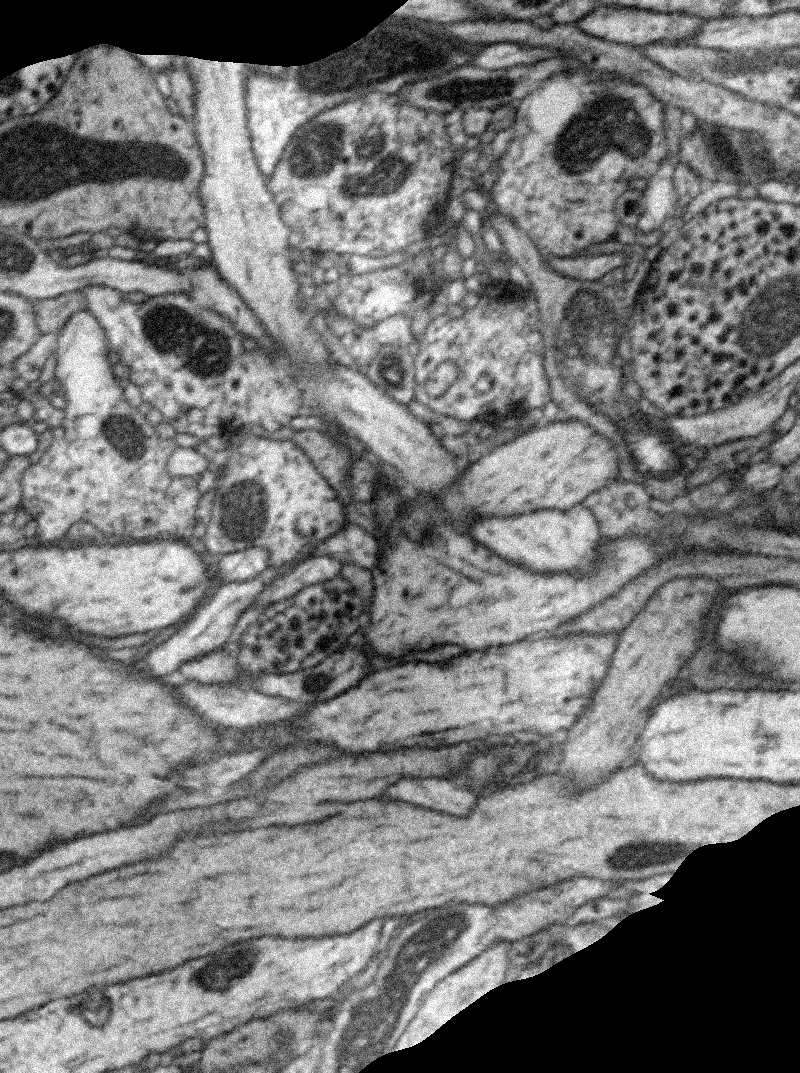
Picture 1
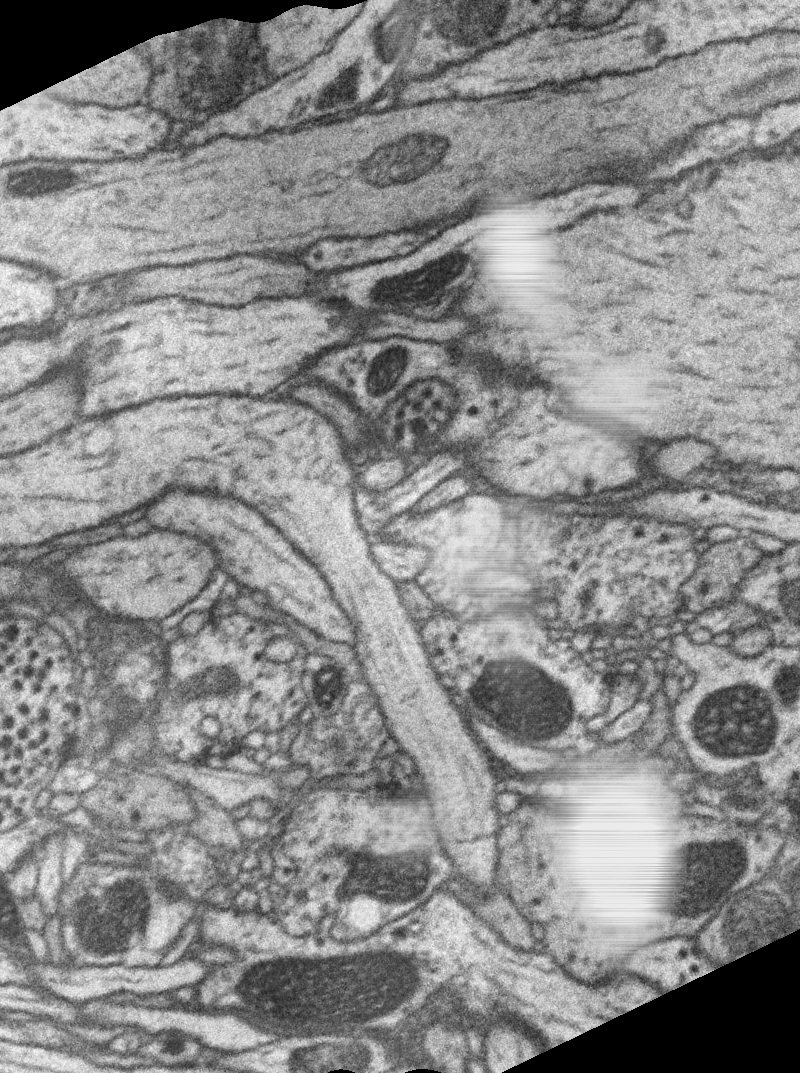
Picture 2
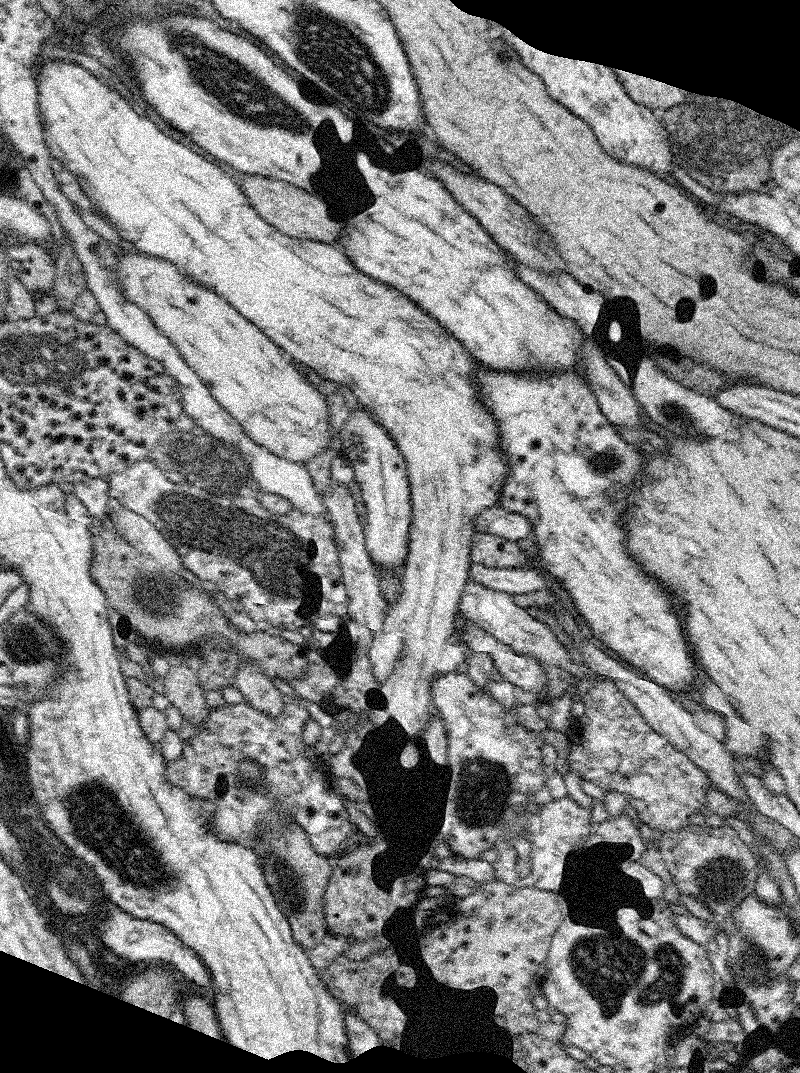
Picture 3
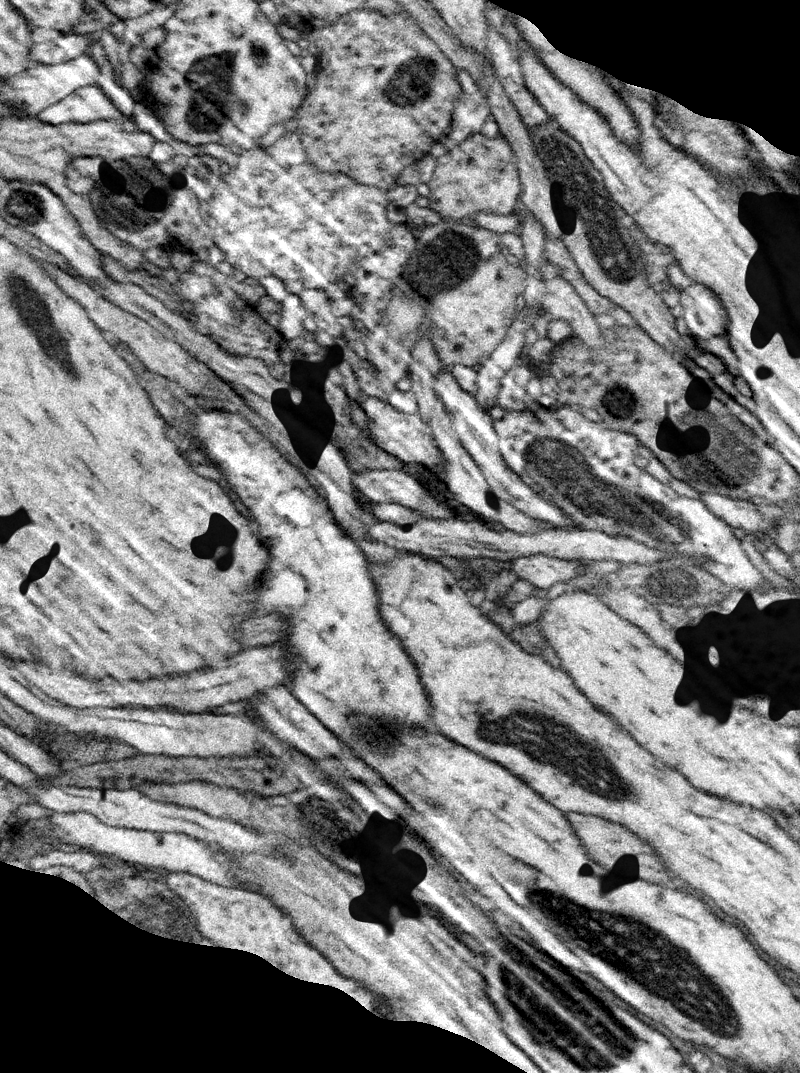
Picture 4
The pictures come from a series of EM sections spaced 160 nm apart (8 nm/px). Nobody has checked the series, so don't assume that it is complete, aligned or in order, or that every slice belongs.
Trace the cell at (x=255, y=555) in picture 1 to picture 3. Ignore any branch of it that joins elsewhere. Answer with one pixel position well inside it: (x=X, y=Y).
(x=510, y=581)

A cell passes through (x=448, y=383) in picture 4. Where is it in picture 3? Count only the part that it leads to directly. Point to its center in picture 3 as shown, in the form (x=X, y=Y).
(x=491, y=772)

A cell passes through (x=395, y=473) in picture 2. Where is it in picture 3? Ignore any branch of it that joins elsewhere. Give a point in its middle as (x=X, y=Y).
(x=496, y=521)

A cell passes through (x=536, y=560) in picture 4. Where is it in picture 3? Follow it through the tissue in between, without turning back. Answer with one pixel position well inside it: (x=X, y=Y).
(x=367, y=610)

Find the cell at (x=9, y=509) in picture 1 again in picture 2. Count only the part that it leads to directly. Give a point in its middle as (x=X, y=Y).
(x=720, y=573)

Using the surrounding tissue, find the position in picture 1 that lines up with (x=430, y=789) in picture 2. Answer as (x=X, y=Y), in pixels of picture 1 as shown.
(x=284, y=252)

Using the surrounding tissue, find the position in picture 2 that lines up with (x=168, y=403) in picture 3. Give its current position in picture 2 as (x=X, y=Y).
(x=44, y=657)

